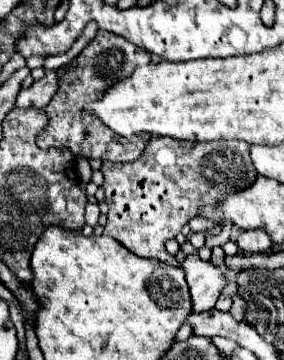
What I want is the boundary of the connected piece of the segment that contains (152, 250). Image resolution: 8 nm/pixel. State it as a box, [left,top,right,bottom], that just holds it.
[102,136,256,266]

